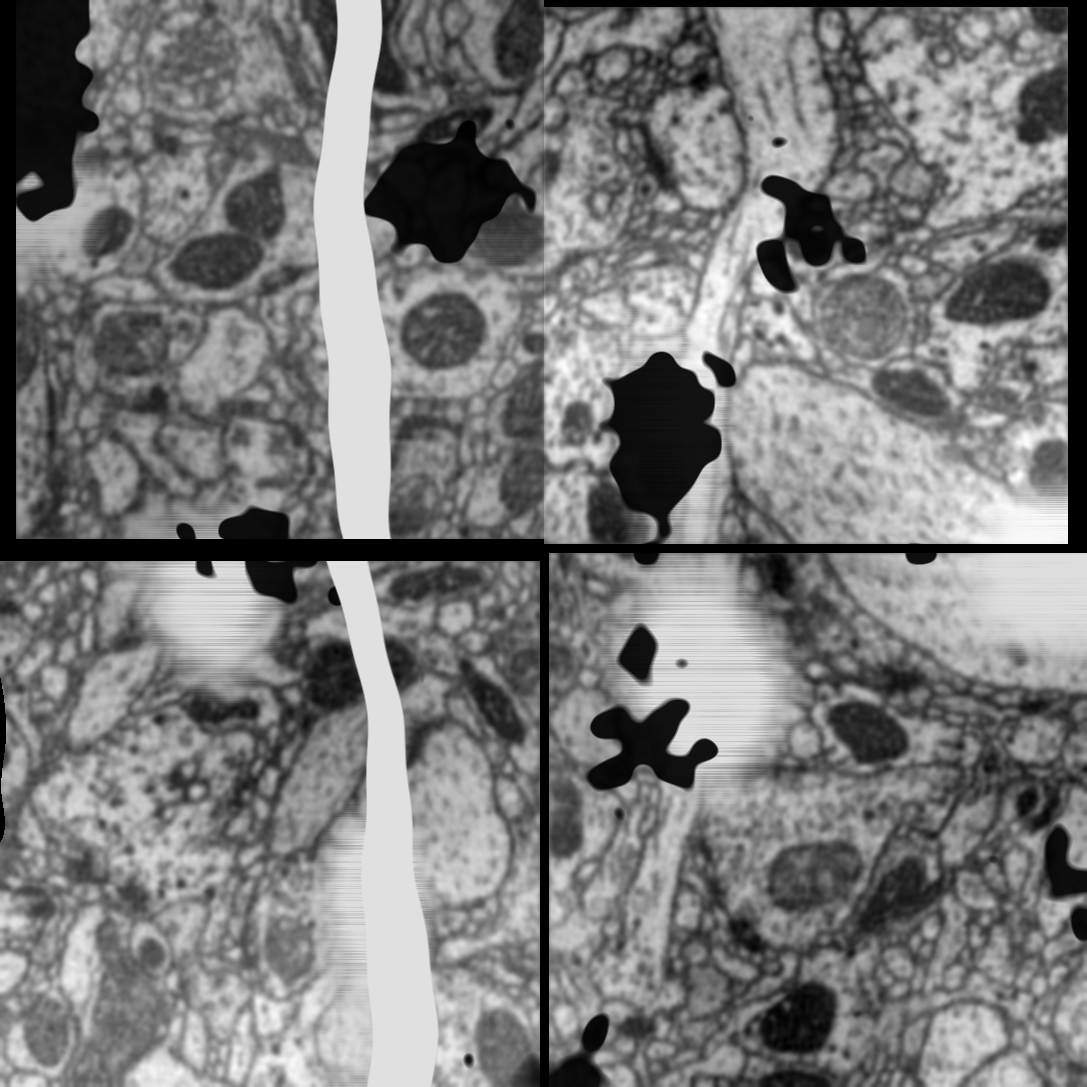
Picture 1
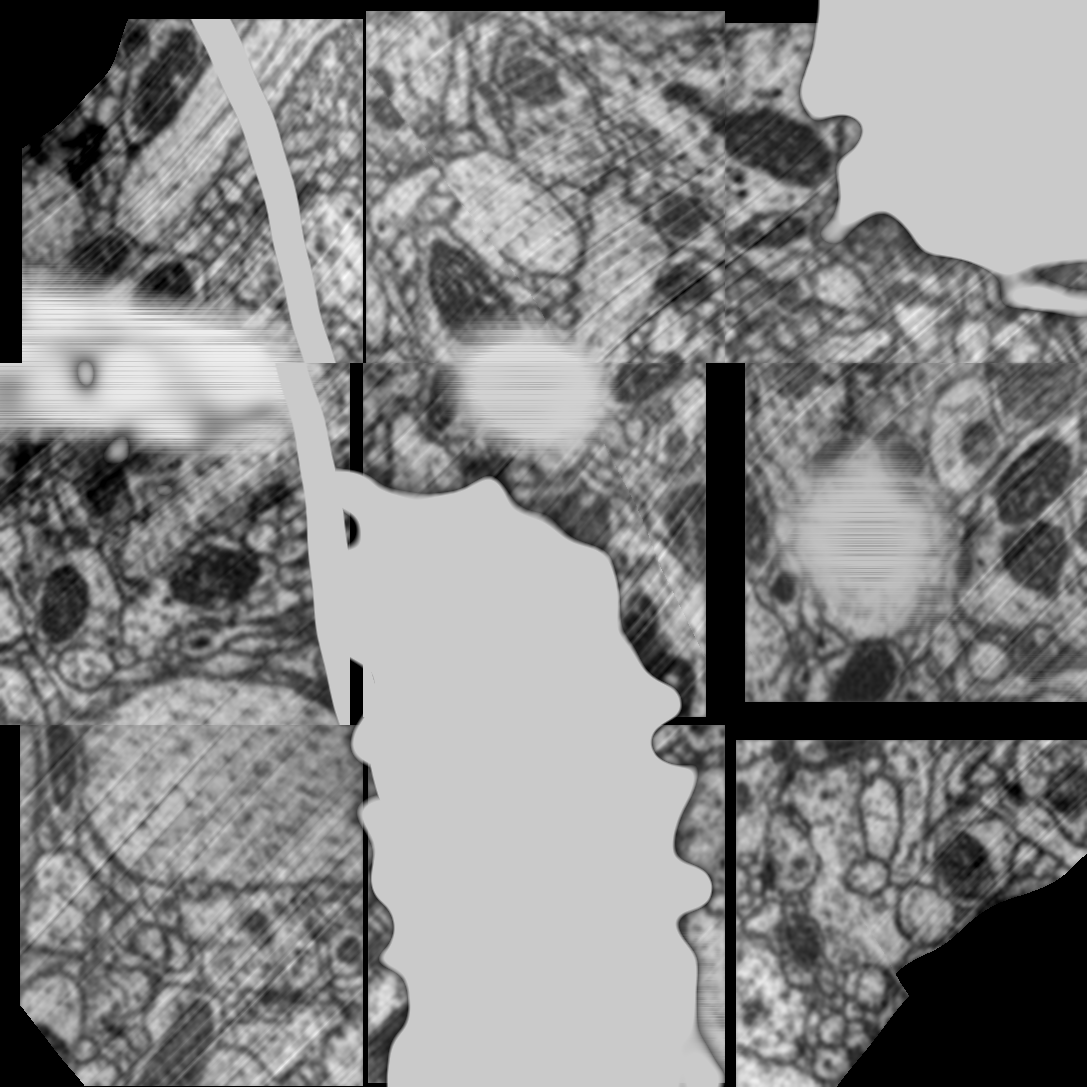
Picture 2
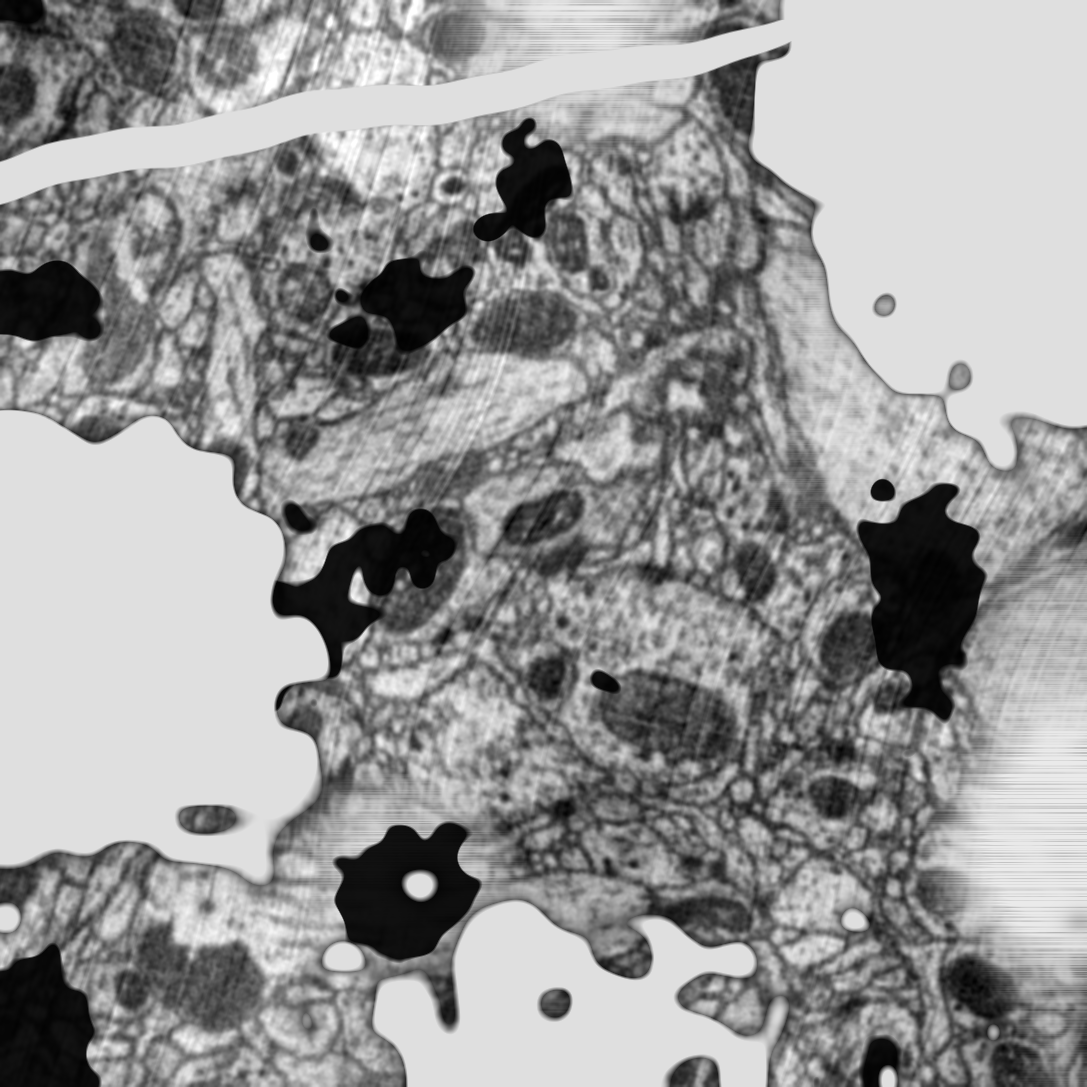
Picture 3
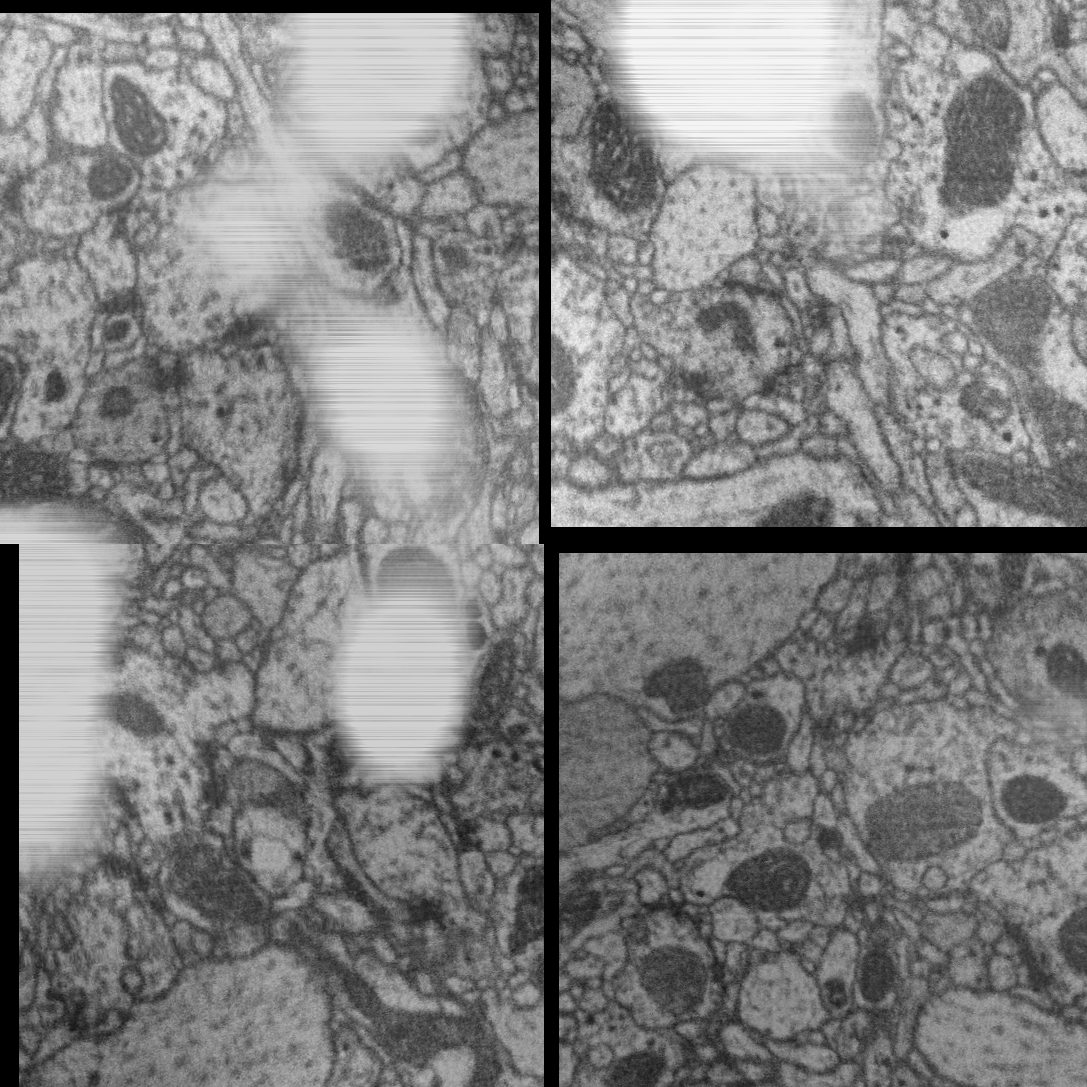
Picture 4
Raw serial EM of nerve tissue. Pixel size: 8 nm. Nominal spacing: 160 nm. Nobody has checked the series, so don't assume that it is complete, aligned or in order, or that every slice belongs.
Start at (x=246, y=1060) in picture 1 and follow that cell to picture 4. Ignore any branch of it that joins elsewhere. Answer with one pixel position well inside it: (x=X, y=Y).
(x=973, y=167)

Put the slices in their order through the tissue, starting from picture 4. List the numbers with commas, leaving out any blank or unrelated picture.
4, 3, 2, 1

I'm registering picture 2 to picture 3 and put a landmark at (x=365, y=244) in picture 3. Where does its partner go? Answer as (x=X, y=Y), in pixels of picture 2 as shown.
(x=785, y=448)

